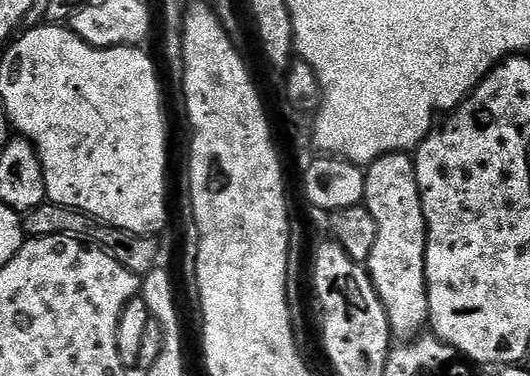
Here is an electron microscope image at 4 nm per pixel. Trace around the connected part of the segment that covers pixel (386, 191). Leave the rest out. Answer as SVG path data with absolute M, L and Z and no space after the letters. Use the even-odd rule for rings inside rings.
M409 153L385 154L369 163L364 205L372 212L372 220L376 220L376 248L372 248L368 263L370 278L386 309L393 337L413 340L427 329L430 309L426 287L426 221L414 159Z

